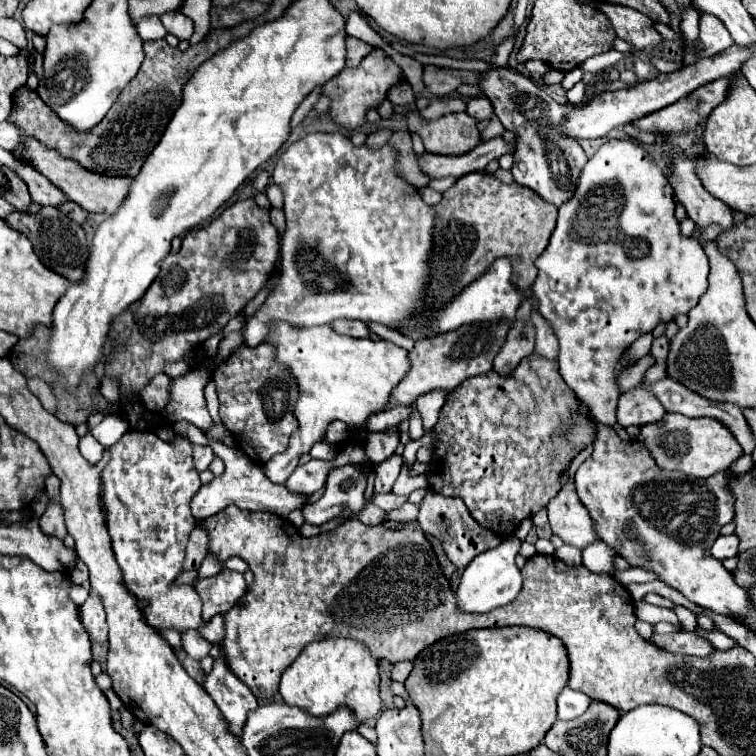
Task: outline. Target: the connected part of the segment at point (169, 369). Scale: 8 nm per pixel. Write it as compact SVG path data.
M184 361L169 363L164 367L164 373L170 377L179 377L186 373L190 366Z

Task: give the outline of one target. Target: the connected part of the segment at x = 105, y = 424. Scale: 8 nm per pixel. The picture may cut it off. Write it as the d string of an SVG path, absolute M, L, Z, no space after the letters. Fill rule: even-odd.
M107 415L99 426L95 426L90 432L103 447L111 447L113 443L117 443L129 431L127 423L128 421L125 418Z

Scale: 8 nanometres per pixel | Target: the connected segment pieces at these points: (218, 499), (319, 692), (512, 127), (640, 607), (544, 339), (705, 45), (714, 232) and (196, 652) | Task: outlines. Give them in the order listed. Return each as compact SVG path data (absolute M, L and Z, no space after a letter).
M209 441L209 445L215 451L215 455L223 459L225 473L215 477L207 485L201 485L201 489L191 499L191 513L195 519L211 517L217 511L223 511L227 505L237 505L237 507L249 509L249 511L267 511L267 513L275 513L279 517L287 517L293 509L307 505L307 499L299 499L299 495L291 495L285 485L271 483L263 475L261 467L257 463L253 463L251 459L247 459L247 455L243 455L243 451L239 451L237 447L227 447L217 441Z
M323 639L323 641L313 641L309 643L299 657L291 663L291 667L283 673L281 677L281 687L279 693L283 695L287 705L297 705L303 707L307 713L315 717L329 715L335 711L339 705L347 705L357 713L359 721L365 721L369 717L375 717L381 709L381 699L379 699L379 661L371 655L369 647L361 641L355 639Z
M493 69L485 73L485 79L479 83L481 91L489 97L493 105L493 113L499 117L501 125L507 131L515 133L515 149L513 149L513 167L511 173L519 185L525 185L539 193L545 201L553 203L555 207L561 207L575 191L577 177L581 175L585 163L589 157L581 149L579 141L573 137L567 137L559 131L561 123L567 119L567 115L583 107L581 105L561 105L553 101L545 89L535 85L529 77L517 73L515 69Z
M647 601L635 603L635 615L637 615L637 619L647 621L647 623L651 623L651 625L657 625L659 621L669 621L669 623L681 627L679 621L677 621L677 615L675 615L671 609L657 607L657 605L649 605Z
M533 313L533 325L537 329L537 343L535 343L535 351L539 355L545 355L547 359L557 359L557 353L559 353L559 343L557 339L551 335L545 319L539 315L539 313Z
M703 13L701 15L701 51L697 55L687 53L683 57L683 61L695 63L695 61L699 61L703 57L711 57L731 45L733 45L733 39L731 39L731 33L727 31L727 27L723 25L723 21L717 19L715 15Z
M712 224L707 228L701 230L702 233L699 235L698 241L701 243L701 245L707 241L715 241L721 231L722 228L719 225Z
M194 630L185 631L183 637L181 637L181 643L183 643L183 649L187 651L187 655L191 655L197 661L201 661L203 657L207 657L209 649L211 649L211 643L207 639L203 639Z

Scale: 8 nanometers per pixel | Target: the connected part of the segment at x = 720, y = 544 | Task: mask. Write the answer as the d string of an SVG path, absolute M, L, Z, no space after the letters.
M721 535L715 545L711 547L711 555L717 559L727 559L727 557L735 557L737 555L737 547L739 547L739 537L737 535Z

